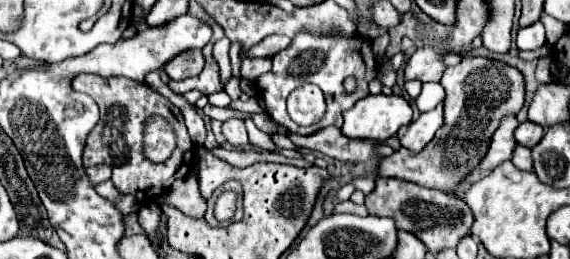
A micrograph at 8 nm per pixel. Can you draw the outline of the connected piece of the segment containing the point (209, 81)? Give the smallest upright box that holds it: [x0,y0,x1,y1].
[171,57,223,95]

